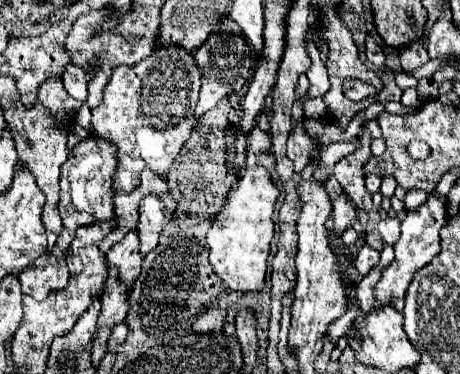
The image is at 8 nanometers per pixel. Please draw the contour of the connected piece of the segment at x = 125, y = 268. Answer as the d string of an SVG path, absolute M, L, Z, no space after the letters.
M130 230L108 254L106 260L110 266L118 268L120 284L132 286L134 280L140 276L140 266L142 266L142 256L138 252L138 232Z

